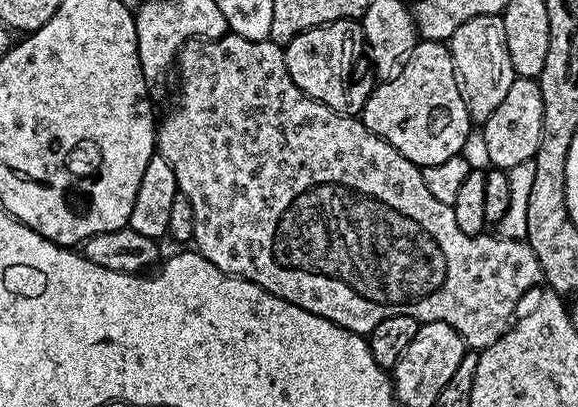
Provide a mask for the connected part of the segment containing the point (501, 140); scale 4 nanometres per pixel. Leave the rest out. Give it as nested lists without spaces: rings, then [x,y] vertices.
[[[514,78],[507,97],[487,117],[483,125],[485,131],[485,155],[494,168],[508,169],[523,165],[523,161],[534,159],[539,149],[539,137],[543,137],[543,93],[536,79]]]

